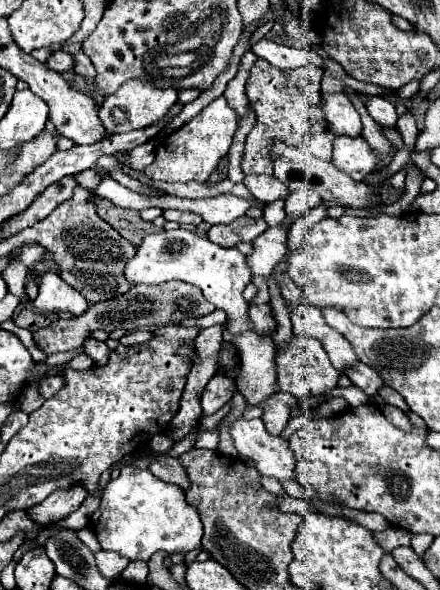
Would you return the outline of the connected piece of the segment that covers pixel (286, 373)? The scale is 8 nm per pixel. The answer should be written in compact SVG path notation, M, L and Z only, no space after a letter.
M292 337L284 353L276 353L276 365L278 365L278 387L280 391L286 391L300 401L316 395L324 395L330 389L336 387L340 373L332 367L322 343L312 337Z

